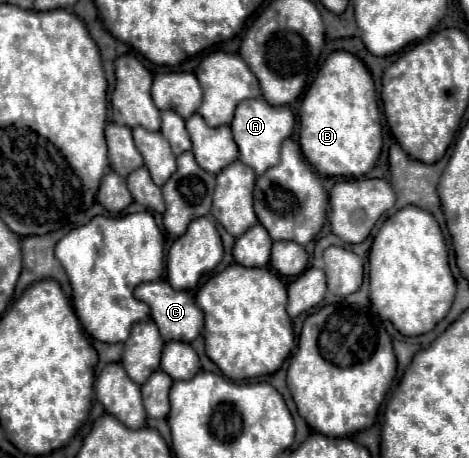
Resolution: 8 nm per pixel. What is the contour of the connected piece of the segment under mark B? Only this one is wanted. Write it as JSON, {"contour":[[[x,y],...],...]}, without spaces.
{"contour":[[[348,51],[328,55],[308,87],[300,111],[300,147],[320,175],[366,175],[382,151],[380,109],[374,79],[366,65]]]}

